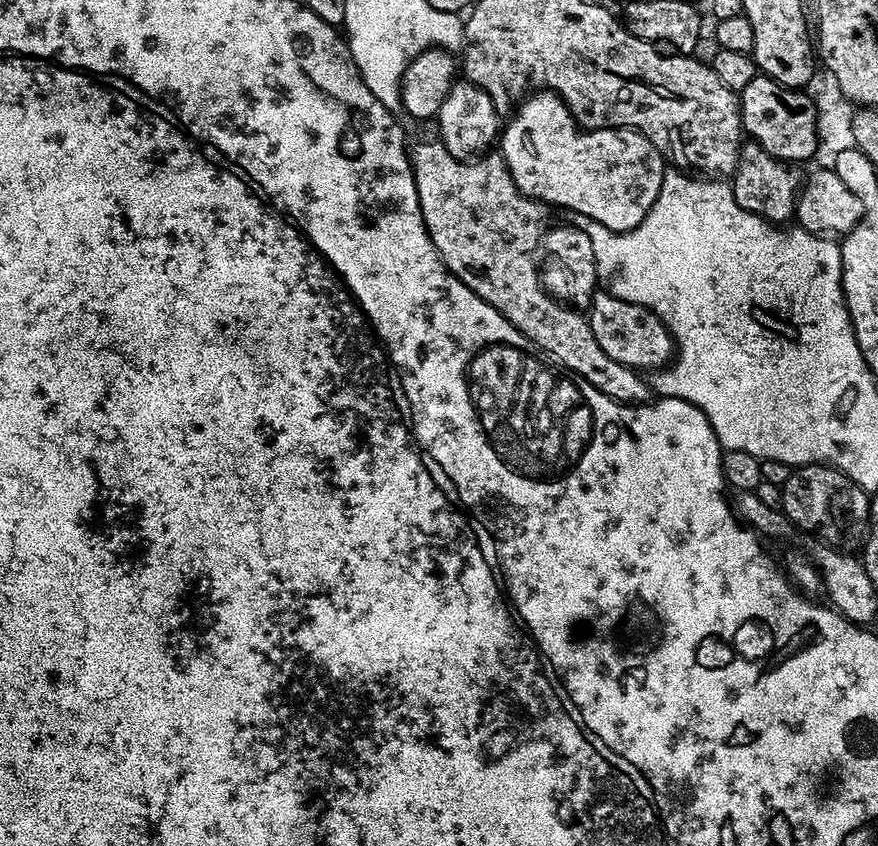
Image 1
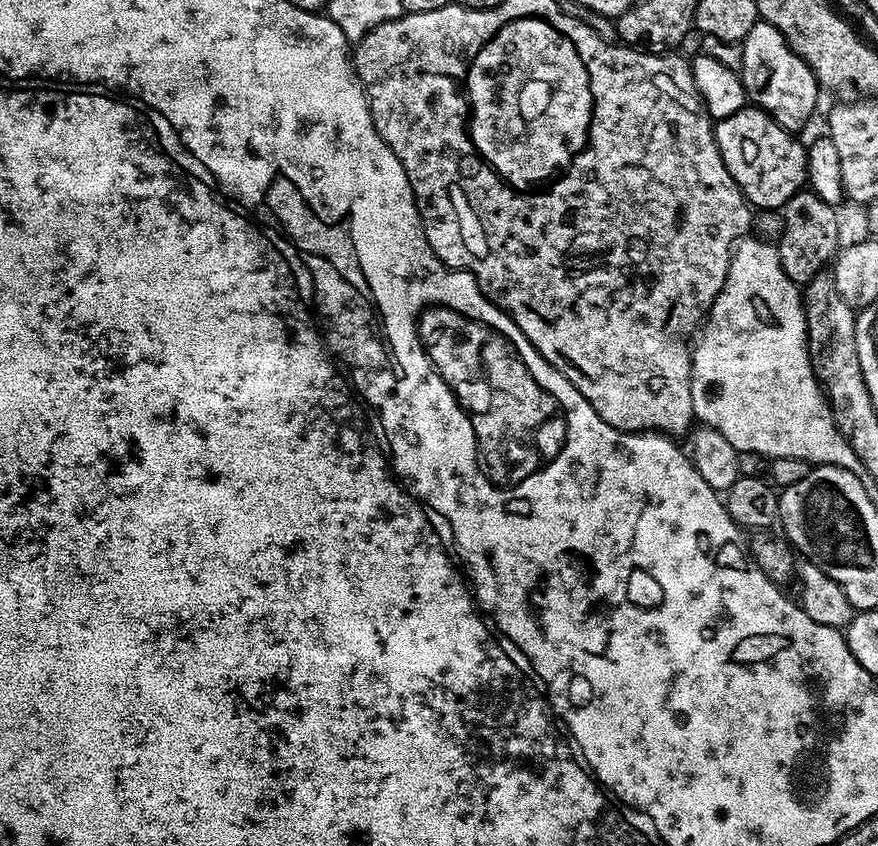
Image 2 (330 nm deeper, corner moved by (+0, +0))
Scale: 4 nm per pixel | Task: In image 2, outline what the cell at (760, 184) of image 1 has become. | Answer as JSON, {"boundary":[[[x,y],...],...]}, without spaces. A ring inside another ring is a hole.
{"boundary":[[[811,190],[795,192],[782,209],[784,233],[778,241],[780,261],[786,274],[797,286],[809,284],[817,272],[827,269],[841,247],[840,224],[836,212],[823,195]]]}

